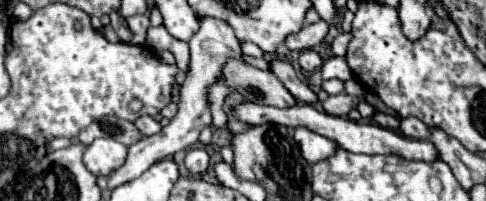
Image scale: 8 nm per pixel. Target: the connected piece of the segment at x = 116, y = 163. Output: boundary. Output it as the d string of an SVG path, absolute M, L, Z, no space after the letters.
M97 138L87 146L83 164L95 176L107 176L117 170L127 158L127 146L113 138Z

